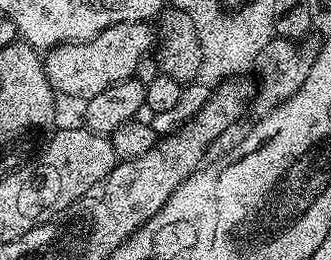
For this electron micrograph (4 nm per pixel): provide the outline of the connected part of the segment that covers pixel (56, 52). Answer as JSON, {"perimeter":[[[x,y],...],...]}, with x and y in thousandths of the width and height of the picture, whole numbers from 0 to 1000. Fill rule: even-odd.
{"perimeter":[[[402,77],[326,100],[302,131],[239,169],[172,169],[133,215],[151,327],[166,358],[230,362],[230,377],[275,385],[302,362],[302,346],[326,346],[326,331],[350,331],[350,315],[390,308],[414,281],[405,273],[426,254],[453,185],[453,154],[459,185],[456,96]]]}

